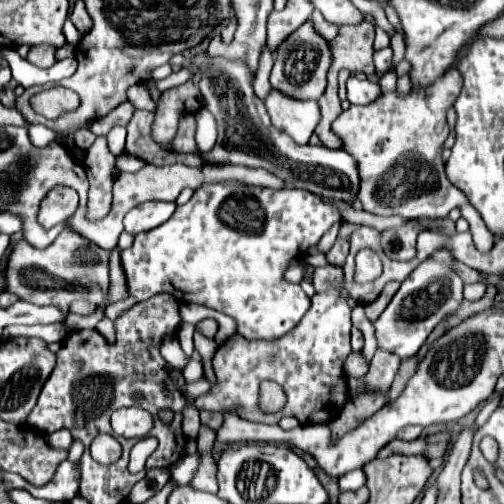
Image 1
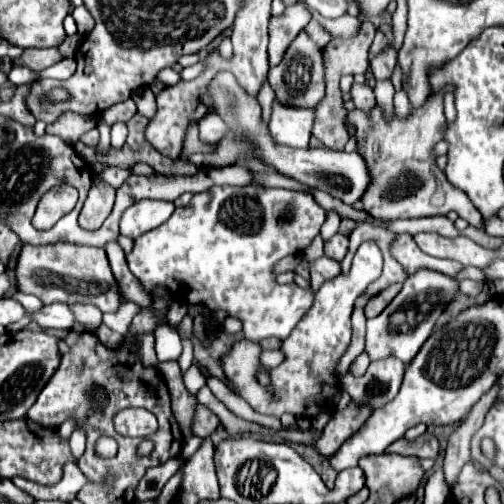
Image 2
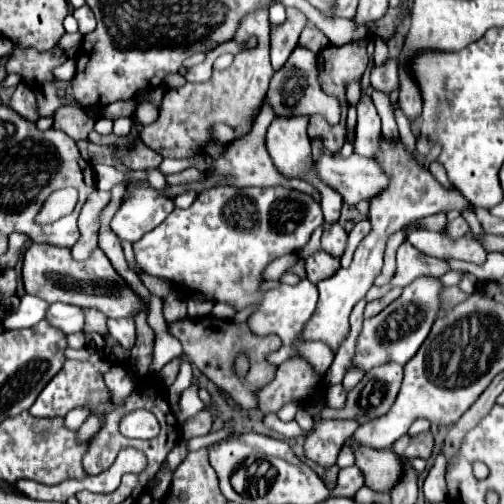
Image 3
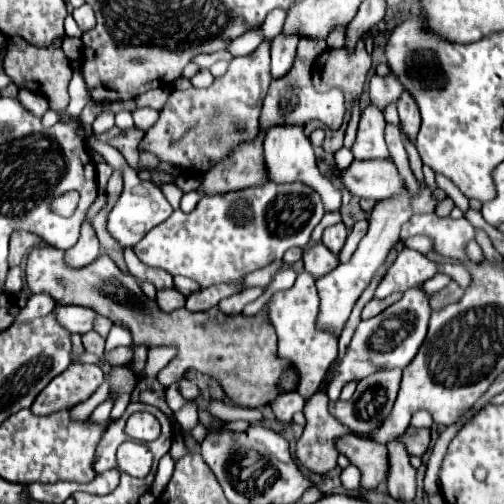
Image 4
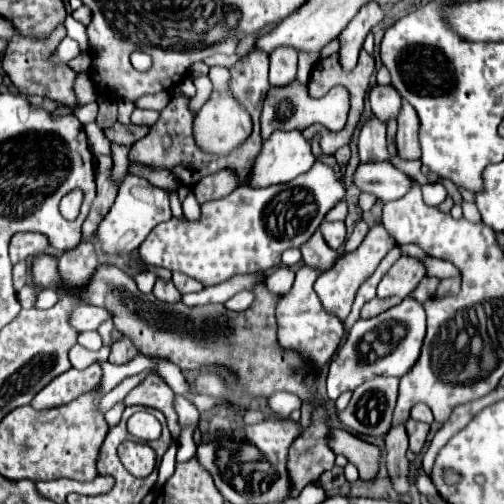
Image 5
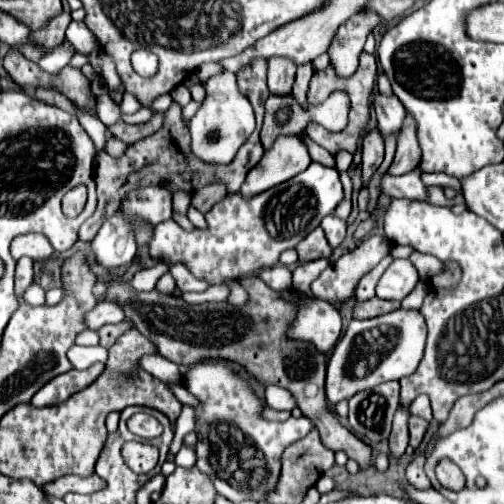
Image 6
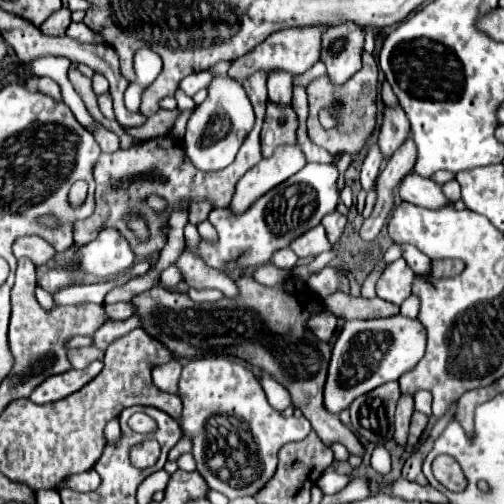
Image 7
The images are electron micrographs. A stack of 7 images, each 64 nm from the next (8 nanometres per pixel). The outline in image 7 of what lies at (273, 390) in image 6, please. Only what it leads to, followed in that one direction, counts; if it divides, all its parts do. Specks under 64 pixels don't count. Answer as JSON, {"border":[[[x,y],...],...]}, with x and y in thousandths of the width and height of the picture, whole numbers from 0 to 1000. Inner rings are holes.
{"border":[[[516,738],[516,758],[520,758],[520,770],[532,786],[532,798],[540,802],[540,810],[548,813],[563,813],[575,806],[575,786],[571,786],[571,774],[560,770],[560,762],[552,762],[540,746],[532,746],[532,738]]]}

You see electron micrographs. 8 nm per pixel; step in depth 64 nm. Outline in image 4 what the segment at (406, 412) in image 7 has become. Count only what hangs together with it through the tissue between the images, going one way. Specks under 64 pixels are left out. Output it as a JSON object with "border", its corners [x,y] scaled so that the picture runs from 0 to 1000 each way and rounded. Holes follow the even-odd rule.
{"border":[[[794,865],[774,873],[766,889],[770,889],[770,909],[774,909],[774,929],[770,929],[774,984],[794,996],[810,996],[825,980],[825,933],[817,929],[810,913],[810,897],[802,881],[794,877]]]}

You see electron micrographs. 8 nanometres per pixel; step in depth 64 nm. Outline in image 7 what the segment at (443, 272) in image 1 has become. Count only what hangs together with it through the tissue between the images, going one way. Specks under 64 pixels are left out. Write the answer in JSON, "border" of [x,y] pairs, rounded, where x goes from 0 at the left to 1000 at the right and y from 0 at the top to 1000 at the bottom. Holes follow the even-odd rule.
{"border":[[[794,623],[750,635],[687,635],[663,679],[651,754],[643,766],[643,810],[655,821],[675,821],[694,810],[710,786],[766,758],[790,754],[810,738],[810,730],[821,730],[833,718],[841,690],[841,647],[829,635],[813,635]]]}

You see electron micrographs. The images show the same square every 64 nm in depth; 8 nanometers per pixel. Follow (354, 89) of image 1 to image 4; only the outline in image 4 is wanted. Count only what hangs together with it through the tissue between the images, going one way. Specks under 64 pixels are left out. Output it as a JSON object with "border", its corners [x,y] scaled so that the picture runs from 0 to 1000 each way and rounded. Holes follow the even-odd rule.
{"border":[[[738,206],[718,222],[710,246],[710,270],[698,290],[698,306],[706,317],[746,317],[746,313],[774,313],[766,278],[762,278],[762,226]]]}

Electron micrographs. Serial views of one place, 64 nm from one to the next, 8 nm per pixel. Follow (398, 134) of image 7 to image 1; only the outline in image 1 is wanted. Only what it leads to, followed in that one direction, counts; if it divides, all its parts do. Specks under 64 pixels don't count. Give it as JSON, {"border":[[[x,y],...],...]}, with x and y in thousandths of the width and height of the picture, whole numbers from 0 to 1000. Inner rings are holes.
{"border":[[[774,91],[742,103],[742,131],[750,147],[766,147],[778,139],[778,95]]]}

